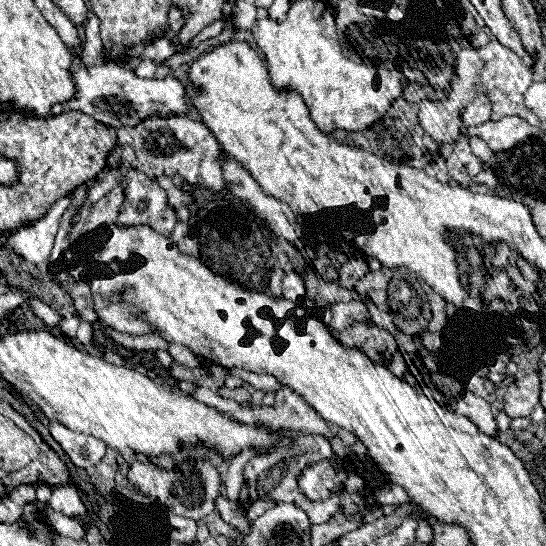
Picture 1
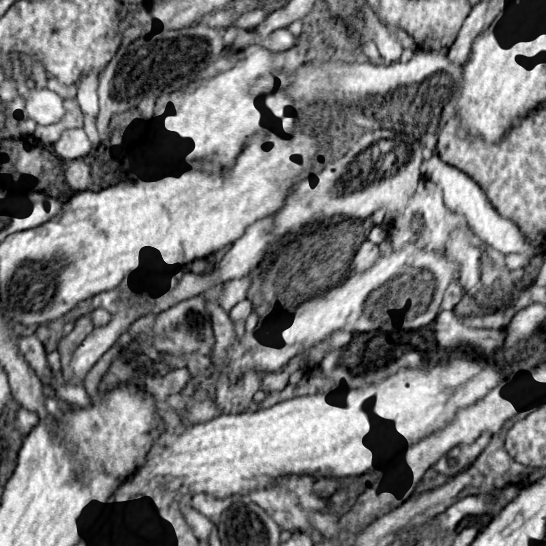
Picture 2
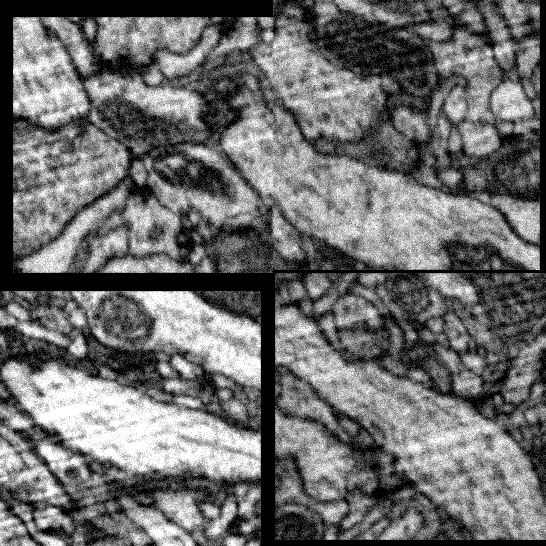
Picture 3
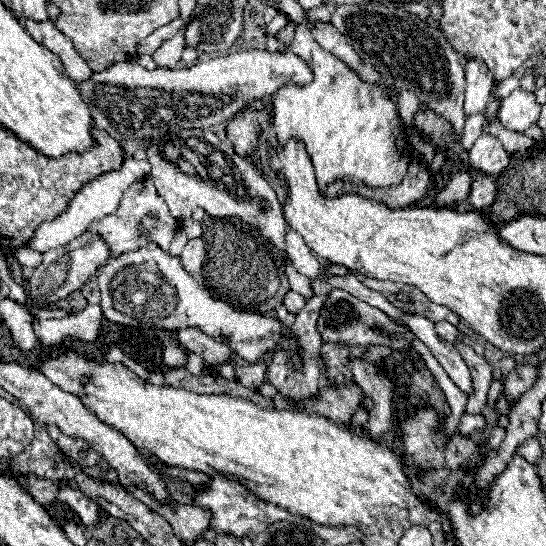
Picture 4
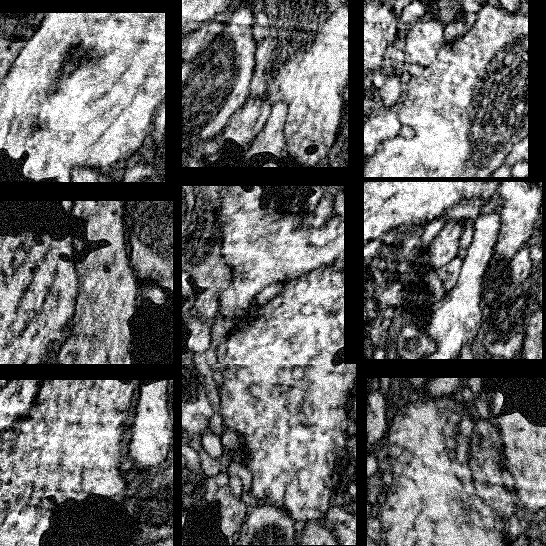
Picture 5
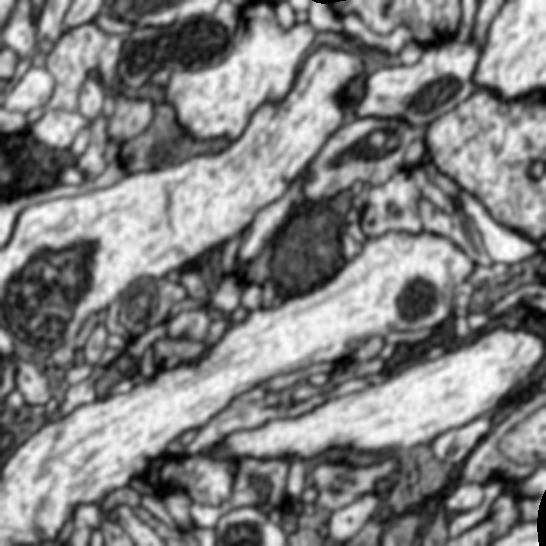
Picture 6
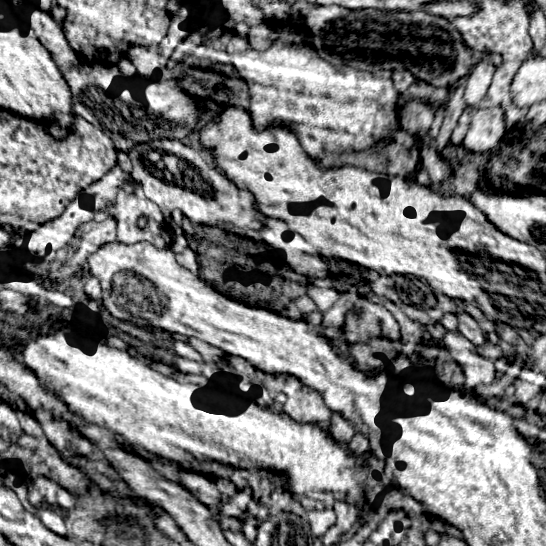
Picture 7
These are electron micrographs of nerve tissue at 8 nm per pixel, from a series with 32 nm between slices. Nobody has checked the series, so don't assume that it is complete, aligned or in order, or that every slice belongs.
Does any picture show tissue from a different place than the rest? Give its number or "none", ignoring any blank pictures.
5

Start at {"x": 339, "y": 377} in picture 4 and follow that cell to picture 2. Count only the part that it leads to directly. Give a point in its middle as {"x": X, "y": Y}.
{"x": 195, "y": 363}

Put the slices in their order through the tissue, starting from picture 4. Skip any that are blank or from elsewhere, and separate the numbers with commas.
4, 2, 7, 3, 6, 1

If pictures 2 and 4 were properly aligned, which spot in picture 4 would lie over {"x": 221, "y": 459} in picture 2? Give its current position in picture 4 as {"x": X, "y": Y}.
{"x": 321, "y": 477}

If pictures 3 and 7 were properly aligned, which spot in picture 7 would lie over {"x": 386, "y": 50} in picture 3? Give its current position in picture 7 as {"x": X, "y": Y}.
{"x": 401, "y": 38}

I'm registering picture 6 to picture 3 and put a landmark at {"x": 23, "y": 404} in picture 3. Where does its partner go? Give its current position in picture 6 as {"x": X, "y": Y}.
{"x": 511, "y": 383}

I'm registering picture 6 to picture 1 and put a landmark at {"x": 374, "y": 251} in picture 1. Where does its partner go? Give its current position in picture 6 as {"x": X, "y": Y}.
{"x": 173, "y": 260}

